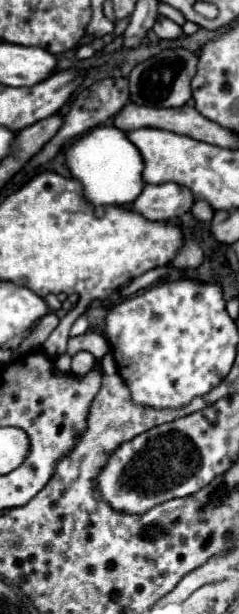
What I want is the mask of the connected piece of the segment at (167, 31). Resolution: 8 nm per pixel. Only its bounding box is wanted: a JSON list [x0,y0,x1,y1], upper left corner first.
[153,16,183,40]

